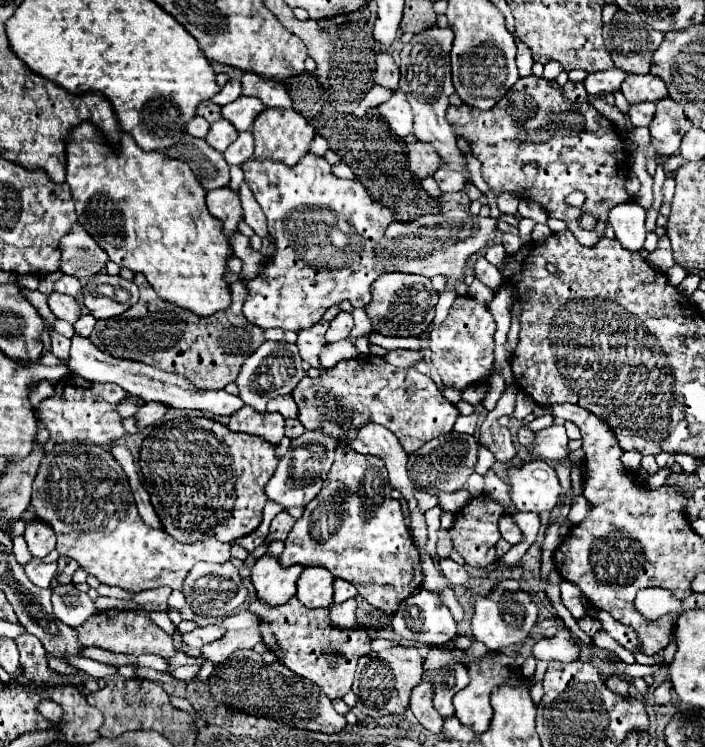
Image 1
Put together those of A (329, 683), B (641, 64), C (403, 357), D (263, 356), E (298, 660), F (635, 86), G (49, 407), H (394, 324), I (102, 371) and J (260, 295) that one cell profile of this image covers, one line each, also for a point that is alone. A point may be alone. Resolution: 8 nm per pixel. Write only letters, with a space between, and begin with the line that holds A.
A E
B
C
D
F
G
H
I
J

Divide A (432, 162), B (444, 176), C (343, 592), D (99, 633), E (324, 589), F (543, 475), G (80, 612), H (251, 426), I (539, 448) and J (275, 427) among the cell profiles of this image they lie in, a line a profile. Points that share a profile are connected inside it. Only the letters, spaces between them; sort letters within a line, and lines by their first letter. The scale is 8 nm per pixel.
A
B
C
D
E
F
G
H J
I

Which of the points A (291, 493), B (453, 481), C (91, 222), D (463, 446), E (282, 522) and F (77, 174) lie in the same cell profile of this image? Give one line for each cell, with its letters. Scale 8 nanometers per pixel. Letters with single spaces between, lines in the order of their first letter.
A
B D
C F
E

